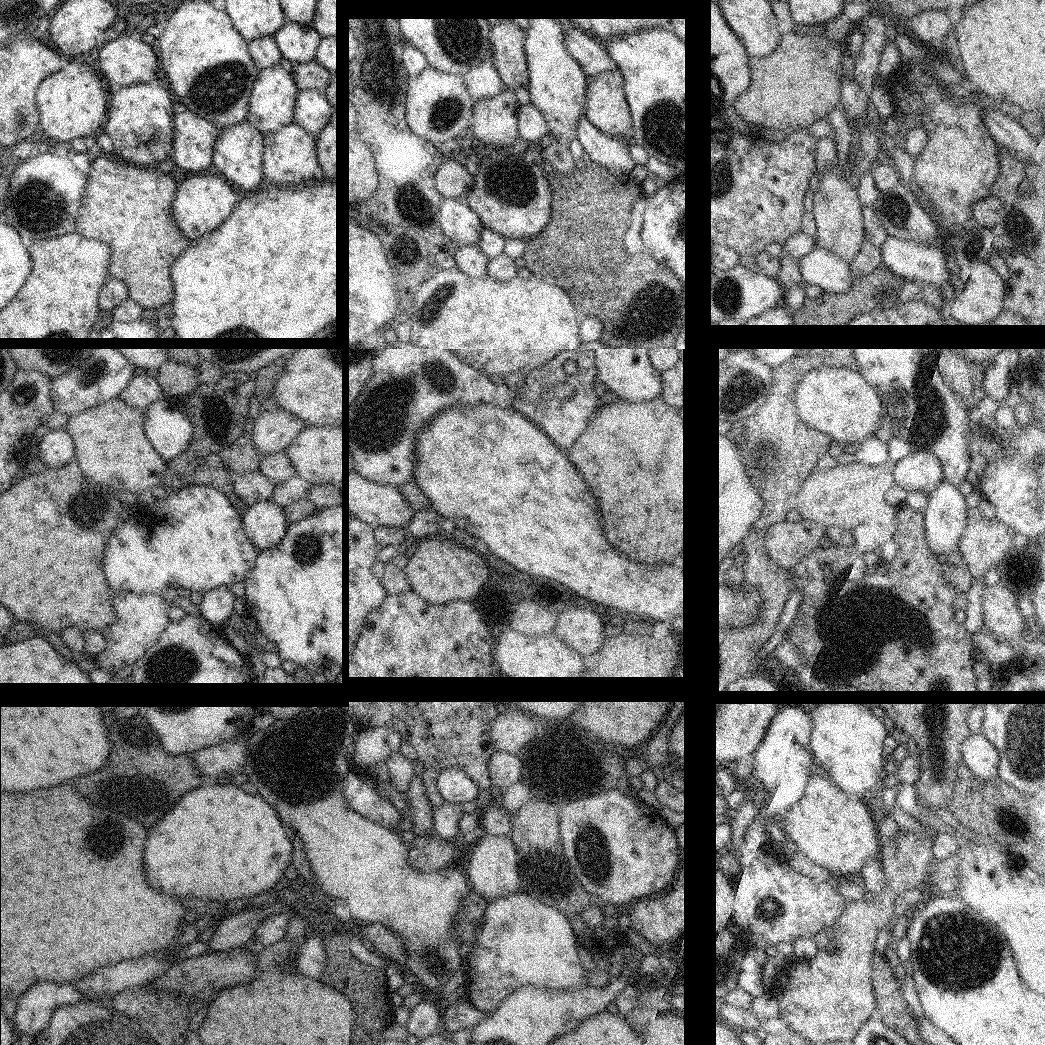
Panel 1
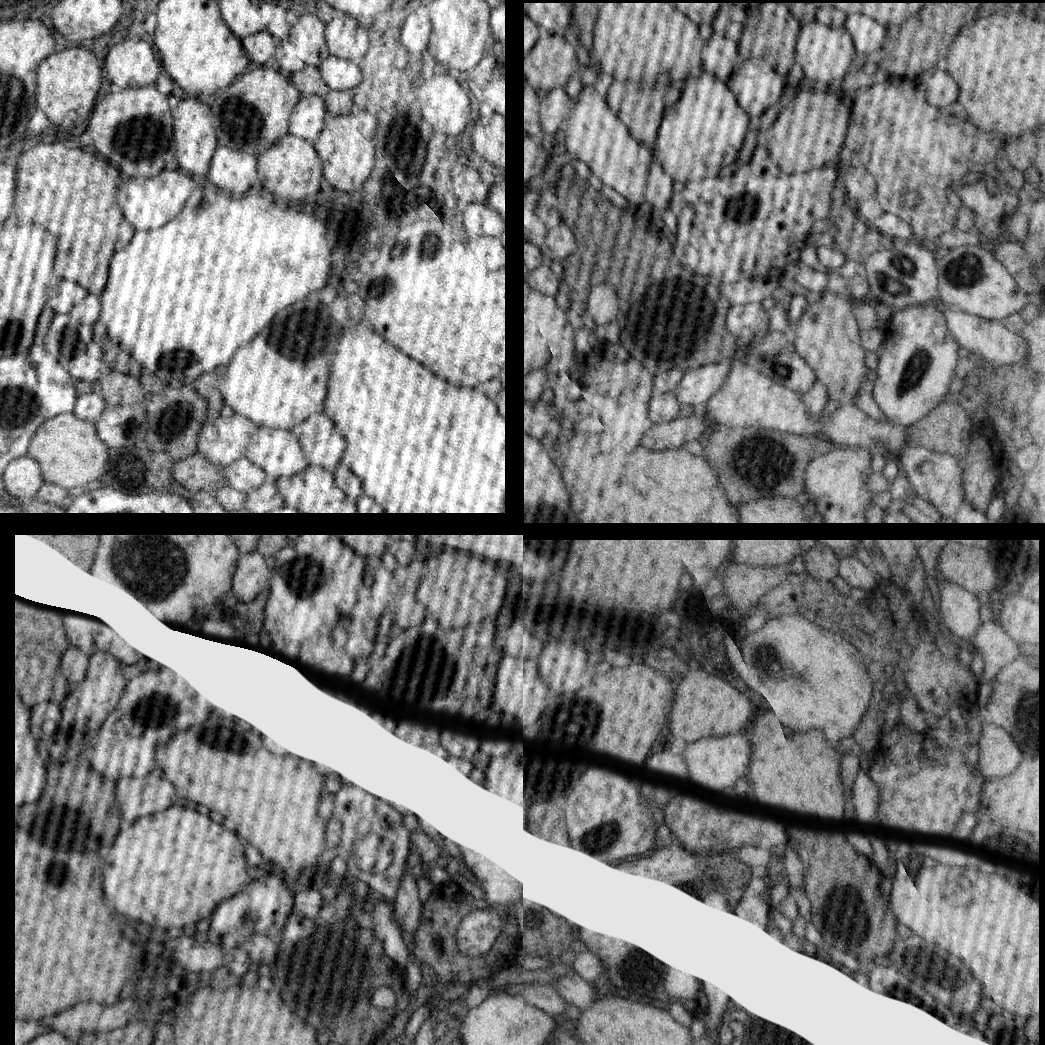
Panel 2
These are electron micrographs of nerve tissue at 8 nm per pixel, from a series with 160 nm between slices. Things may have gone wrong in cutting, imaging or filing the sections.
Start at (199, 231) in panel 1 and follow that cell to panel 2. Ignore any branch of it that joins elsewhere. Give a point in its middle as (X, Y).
(149, 202)

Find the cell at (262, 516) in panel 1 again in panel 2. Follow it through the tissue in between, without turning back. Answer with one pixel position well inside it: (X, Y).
(250, 577)

